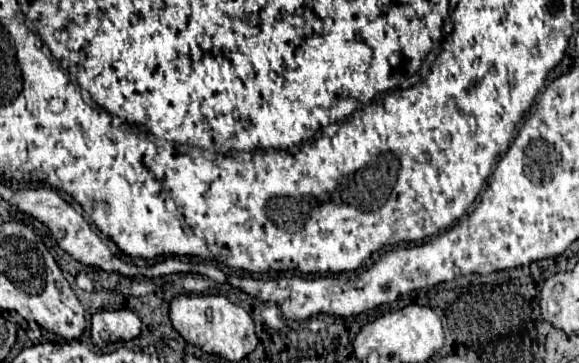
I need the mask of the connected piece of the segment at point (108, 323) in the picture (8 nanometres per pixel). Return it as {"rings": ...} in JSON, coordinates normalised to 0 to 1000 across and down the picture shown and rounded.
{"rings":[[[207,851],[207,857],[166,857],[159,868],[159,939],[162,950],[173,956],[173,912],[183,912],[190,923],[190,939],[221,939],[242,923],[242,879],[221,857],[221,851]]]}

